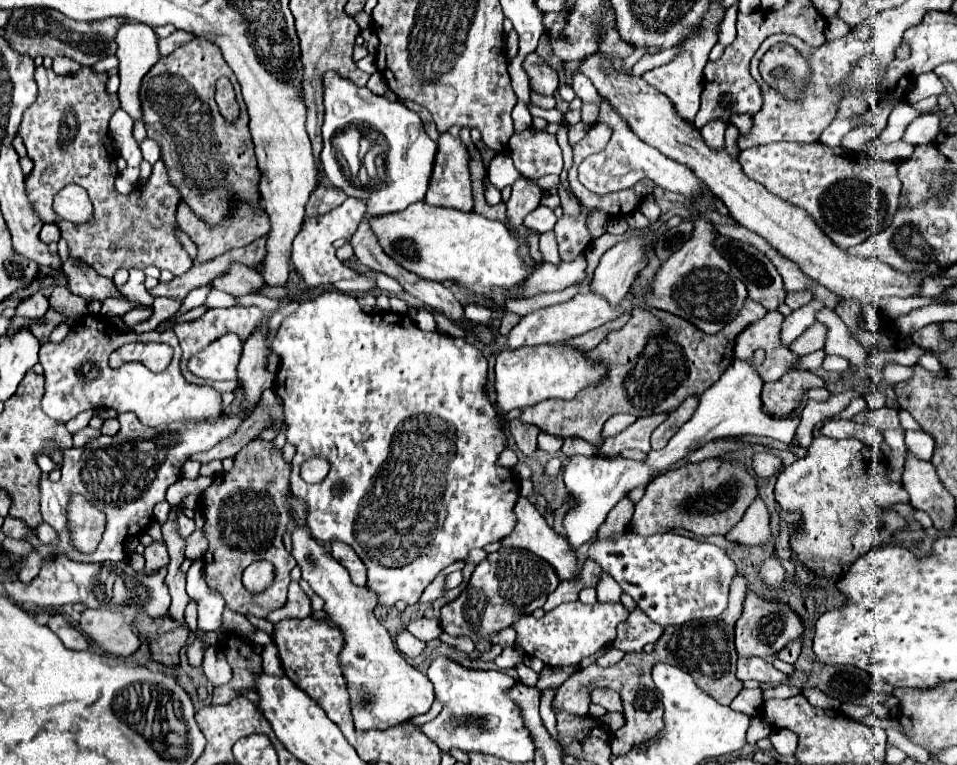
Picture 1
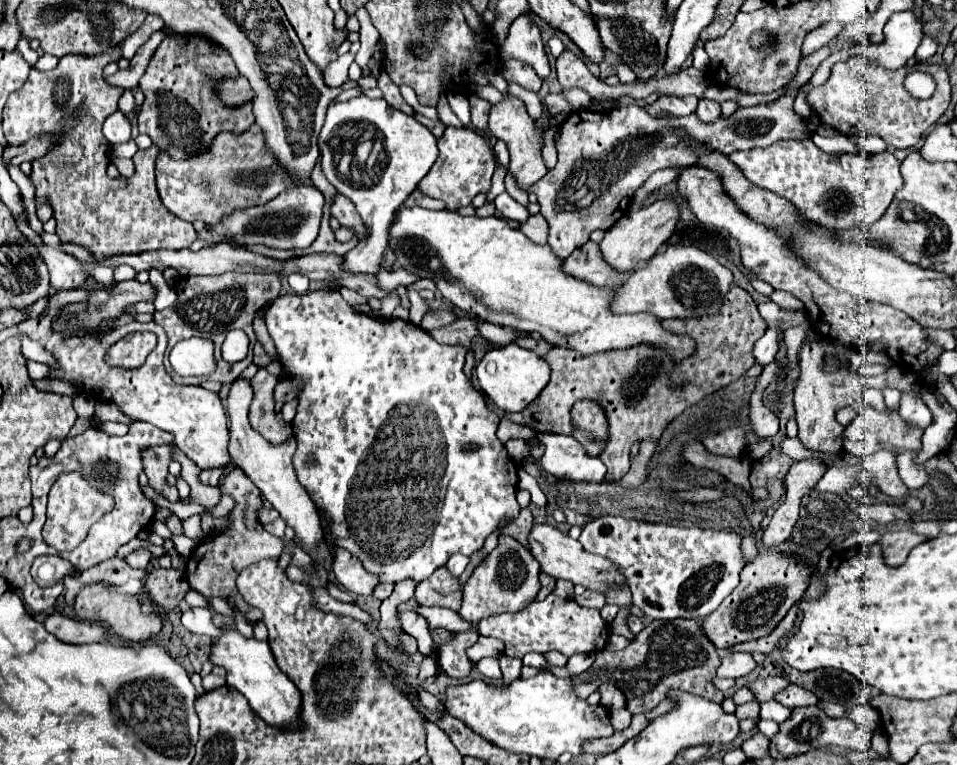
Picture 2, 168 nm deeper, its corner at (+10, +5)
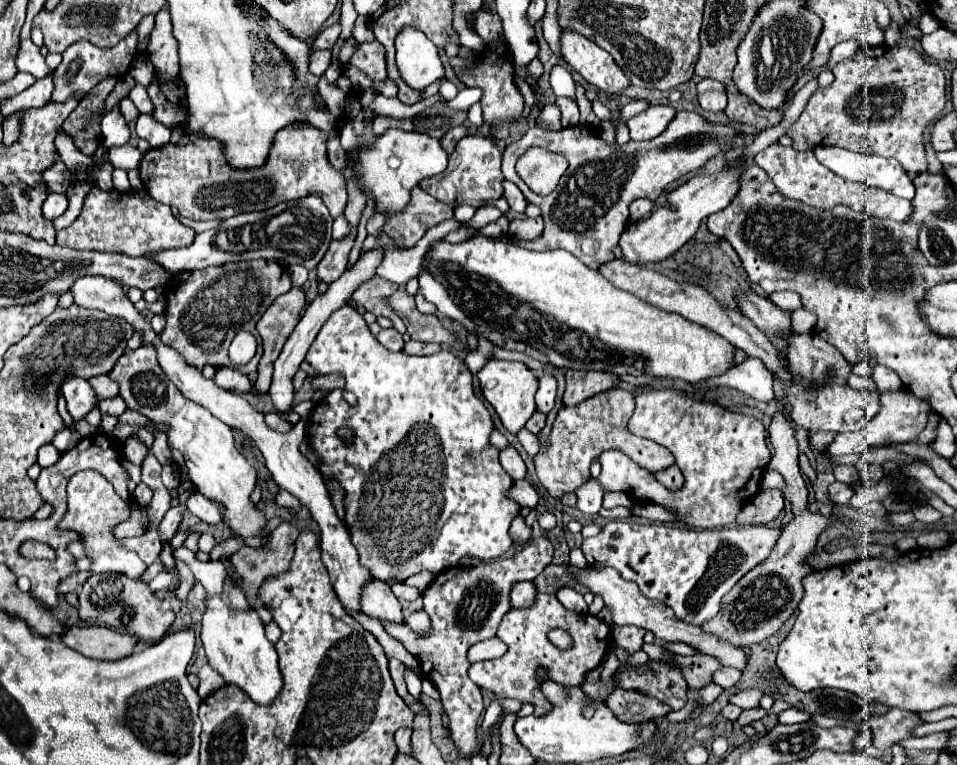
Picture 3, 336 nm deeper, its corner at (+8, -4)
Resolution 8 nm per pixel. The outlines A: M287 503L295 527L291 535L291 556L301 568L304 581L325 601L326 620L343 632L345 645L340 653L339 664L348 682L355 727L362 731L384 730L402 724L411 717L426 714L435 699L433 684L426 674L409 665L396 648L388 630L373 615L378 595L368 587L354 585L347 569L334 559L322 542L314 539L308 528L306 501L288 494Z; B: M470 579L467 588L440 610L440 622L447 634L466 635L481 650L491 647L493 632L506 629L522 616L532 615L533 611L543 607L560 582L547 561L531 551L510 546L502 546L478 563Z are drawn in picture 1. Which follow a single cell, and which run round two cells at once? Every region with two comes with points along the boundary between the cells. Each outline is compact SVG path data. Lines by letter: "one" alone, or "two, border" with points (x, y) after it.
A: one
B: one

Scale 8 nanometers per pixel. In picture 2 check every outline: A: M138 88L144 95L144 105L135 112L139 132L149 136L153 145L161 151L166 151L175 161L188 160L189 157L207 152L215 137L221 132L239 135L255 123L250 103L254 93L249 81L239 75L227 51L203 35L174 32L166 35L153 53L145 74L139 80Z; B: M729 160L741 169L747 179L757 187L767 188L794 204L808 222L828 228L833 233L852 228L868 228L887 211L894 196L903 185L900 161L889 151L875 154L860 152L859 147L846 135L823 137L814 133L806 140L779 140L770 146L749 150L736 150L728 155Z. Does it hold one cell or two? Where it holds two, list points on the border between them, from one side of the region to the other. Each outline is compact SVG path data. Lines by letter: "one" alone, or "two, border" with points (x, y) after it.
A: two, border (238, 76), (230, 76), (219, 81), (214, 90), (229, 105), (249, 101)
B: two, border (809, 139), (821, 150), (830, 153), (860, 152)

